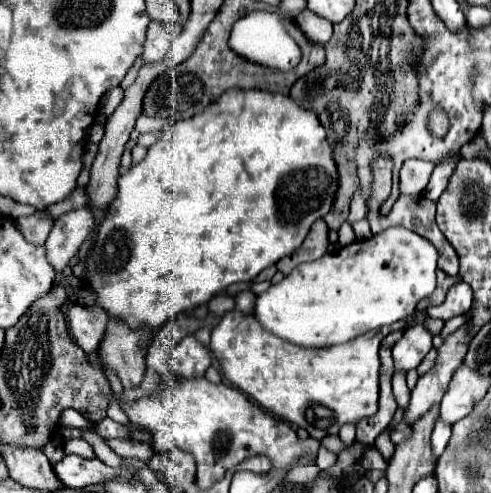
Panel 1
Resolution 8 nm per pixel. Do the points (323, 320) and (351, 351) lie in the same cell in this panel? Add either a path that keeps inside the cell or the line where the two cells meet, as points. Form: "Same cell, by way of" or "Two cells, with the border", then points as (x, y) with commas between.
Two cells, with the border (270, 332), (297, 346), (317, 349), (350, 342), (361, 334), (366, 334), (397, 322)

